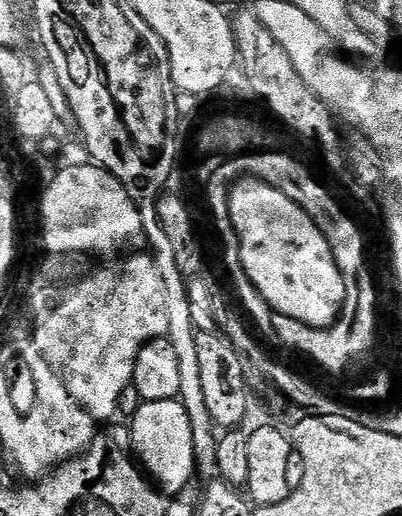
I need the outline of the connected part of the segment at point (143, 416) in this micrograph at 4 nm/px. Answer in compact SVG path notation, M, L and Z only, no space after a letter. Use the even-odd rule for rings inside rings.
M178 399L142 401L139 406L130 425L128 424L133 452L136 454L141 468L149 474L153 484L163 494L177 495L185 488L190 487L196 477L196 462L192 447L192 423L188 423L188 411L184 411L182 402Z

